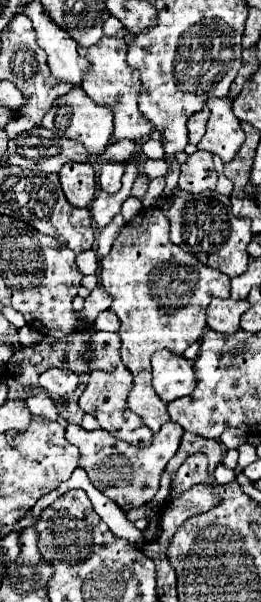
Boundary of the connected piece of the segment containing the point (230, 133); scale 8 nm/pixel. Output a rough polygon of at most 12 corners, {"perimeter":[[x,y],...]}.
{"perimeter":[[208,97],[198,149],[230,161],[244,141],[230,97]]}

